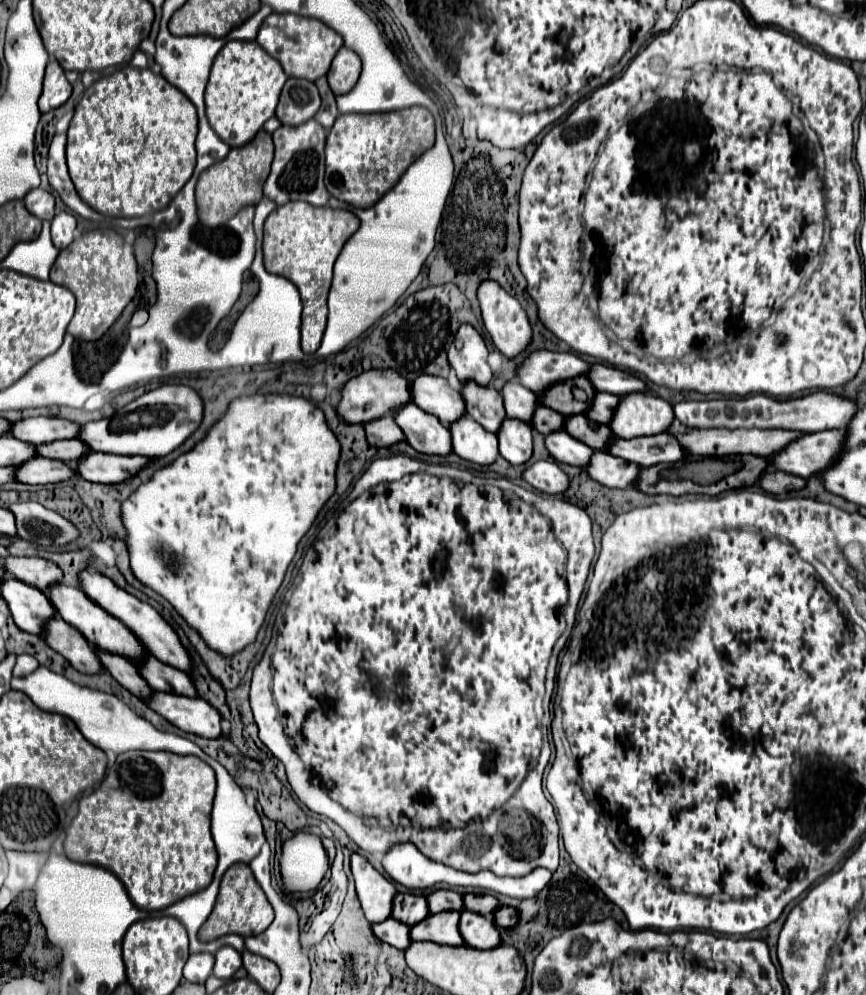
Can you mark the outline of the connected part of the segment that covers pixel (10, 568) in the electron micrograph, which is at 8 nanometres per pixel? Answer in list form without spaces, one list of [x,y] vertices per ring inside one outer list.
[[[9,557],[5,559],[5,569],[9,575],[41,589],[47,595],[51,593],[51,585],[63,581],[63,571],[53,561],[39,557]]]

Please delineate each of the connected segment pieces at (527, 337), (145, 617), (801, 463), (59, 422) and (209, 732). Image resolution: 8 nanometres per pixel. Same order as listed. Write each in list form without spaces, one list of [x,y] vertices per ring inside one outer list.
[[[483,281],[477,289],[477,299],[481,305],[485,329],[489,331],[495,347],[507,357],[515,357],[517,353],[521,353],[531,341],[531,327],[519,301],[513,295],[509,295],[497,281]]]
[[[83,571],[81,573],[81,587],[87,593],[87,597],[91,597],[93,601],[97,601],[97,605],[101,605],[113,617],[117,617],[119,621],[123,621],[125,625],[129,625],[129,629],[133,629],[133,633],[139,637],[139,641],[143,641],[143,645],[147,645],[147,649],[151,649],[151,653],[157,659],[161,659],[163,663],[167,663],[171,667],[177,667],[177,669],[181,669],[185,673],[191,673],[193,671],[193,659],[191,659],[189,651],[183,647],[183,643],[179,641],[179,637],[173,631],[173,627],[151,605],[139,601],[137,597],[133,597],[125,589],[113,585],[113,581],[109,577],[99,575],[99,573]]]
[[[843,429],[807,433],[775,453],[771,463],[775,469],[809,479],[823,471],[825,465],[831,465],[839,455],[839,449],[843,449]]]
[[[31,417],[15,423],[15,437],[45,445],[57,439],[73,439],[81,433],[81,425],[59,417]]]
[[[157,691],[157,697],[147,701],[147,705],[185,733],[193,733],[207,739],[219,739],[223,735],[223,717],[205,699],[191,699],[179,697],[175,693]]]

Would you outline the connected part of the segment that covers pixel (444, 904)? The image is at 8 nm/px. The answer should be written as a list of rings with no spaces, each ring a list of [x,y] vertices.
[[[453,889],[431,891],[427,895],[427,905],[429,905],[429,913],[439,913],[439,911],[447,911],[447,909],[455,909],[455,911],[463,909],[461,893],[453,891]]]

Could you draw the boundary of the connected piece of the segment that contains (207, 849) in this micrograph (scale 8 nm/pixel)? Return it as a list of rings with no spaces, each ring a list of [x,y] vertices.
[[[125,751],[121,755],[117,755],[113,767],[109,769],[107,777],[103,779],[103,783],[89,795],[85,795],[79,801],[79,811],[75,815],[75,819],[71,821],[71,825],[67,827],[67,837],[65,837],[65,855],[71,861],[79,861],[79,863],[91,863],[91,865],[99,865],[111,873],[115,873],[119,877],[119,881],[125,885],[131,901],[145,911],[159,911],[175,901],[179,901],[181,897],[187,897],[195,891],[205,889],[211,879],[213,879],[213,871],[217,867],[217,851],[211,839],[211,831],[209,831],[209,815],[211,815],[211,805],[213,805],[213,797],[215,797],[215,771],[201,761],[195,755],[175,755],[171,751]]]

